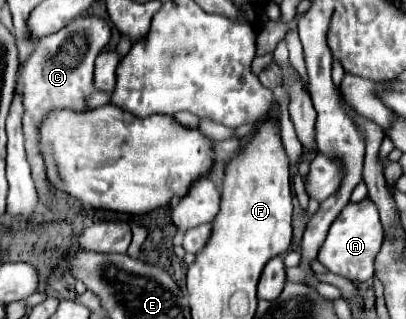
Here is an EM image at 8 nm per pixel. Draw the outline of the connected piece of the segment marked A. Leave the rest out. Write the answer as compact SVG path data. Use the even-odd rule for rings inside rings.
M367 197L359 203L349 203L333 221L325 243L319 249L319 261L331 273L337 273L349 281L367 281L375 275L375 257L383 245L383 229L375 203Z

